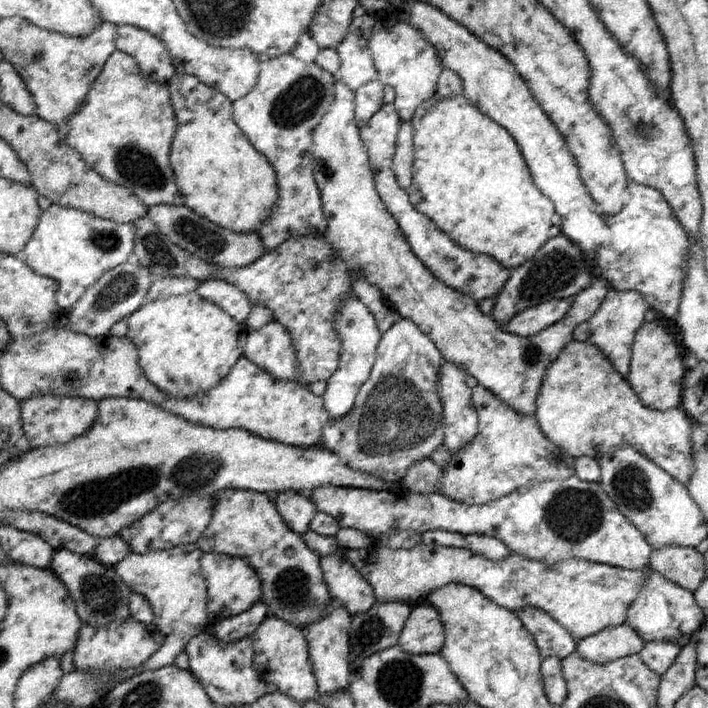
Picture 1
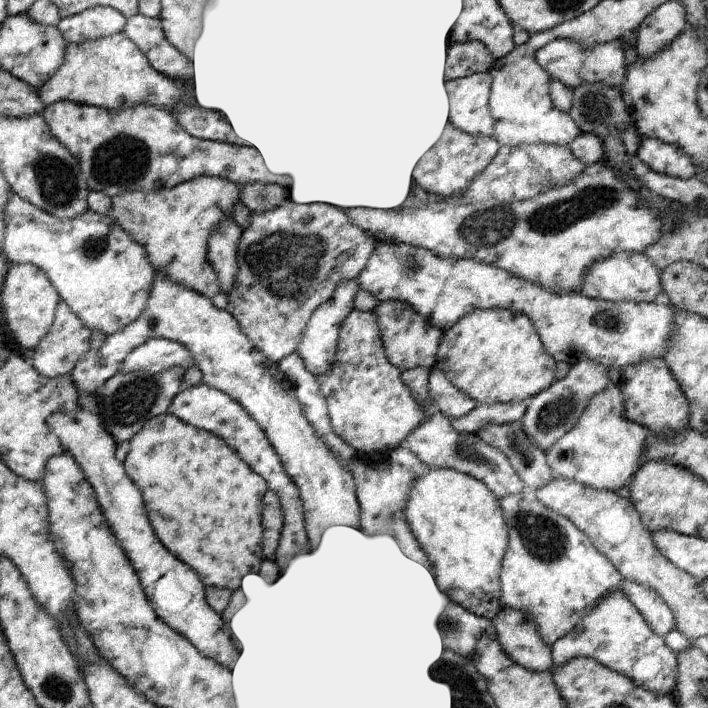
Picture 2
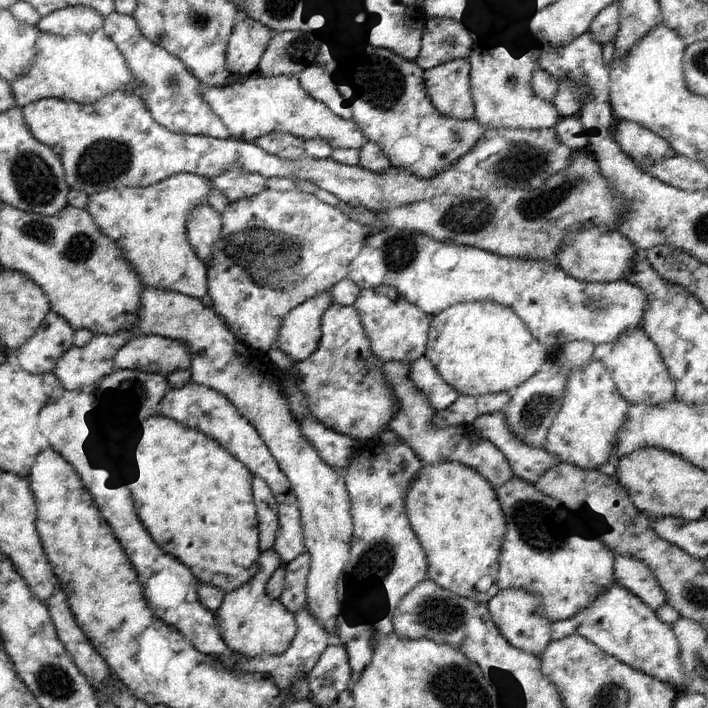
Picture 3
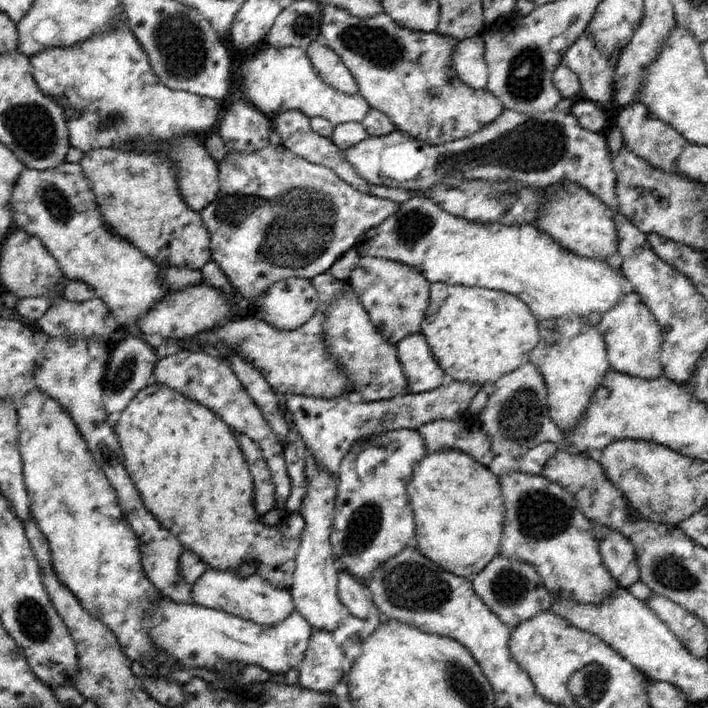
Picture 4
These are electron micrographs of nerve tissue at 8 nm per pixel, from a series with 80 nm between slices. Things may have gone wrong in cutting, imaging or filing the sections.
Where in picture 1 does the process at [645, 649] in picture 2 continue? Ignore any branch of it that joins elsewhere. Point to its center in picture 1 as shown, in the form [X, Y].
[58, 69]

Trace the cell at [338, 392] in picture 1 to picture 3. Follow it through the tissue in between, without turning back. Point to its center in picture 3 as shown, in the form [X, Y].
[298, 334]

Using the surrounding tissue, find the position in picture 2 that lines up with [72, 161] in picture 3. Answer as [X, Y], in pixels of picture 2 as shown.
[90, 161]

